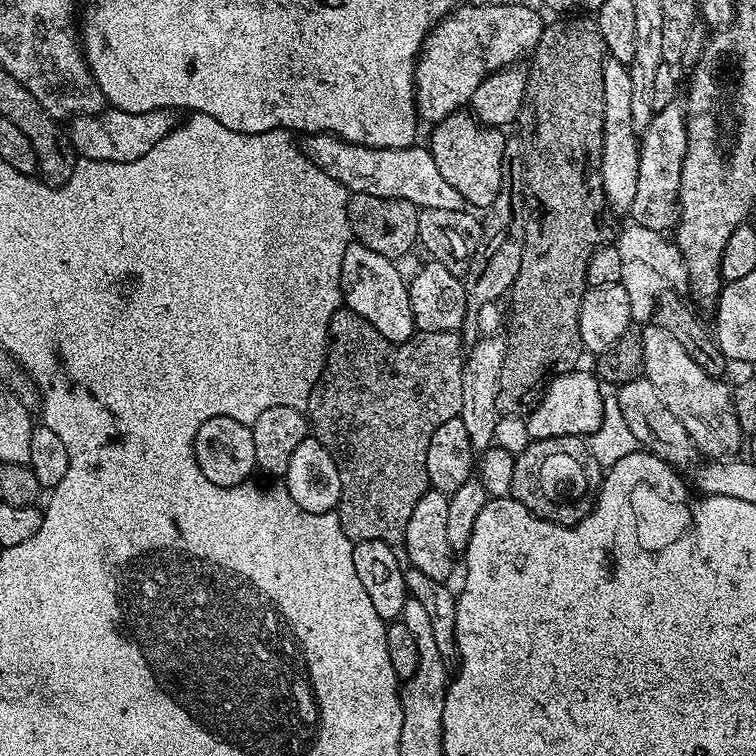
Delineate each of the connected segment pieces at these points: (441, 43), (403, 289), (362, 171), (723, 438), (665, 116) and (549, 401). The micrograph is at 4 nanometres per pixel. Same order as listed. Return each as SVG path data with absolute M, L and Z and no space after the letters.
M468 4L457 6L444 17L436 21L432 31L424 40L424 47L416 62L416 114L428 126L442 122L452 112L459 112L471 101L474 90L496 72L513 67L517 62L535 52L542 38L546 20L543 20L528 4Z
M349 242L339 255L342 258L340 295L346 307L366 318L366 322L370 322L370 326L374 326L382 338L395 344L410 339L417 331L417 326L408 301L406 276L396 269L397 265L390 258L370 250L370 246L355 242Z
M317 132L303 137L302 151L330 178L338 181L349 193L374 194L374 198L398 198L417 208L461 211L464 199L434 166L434 158L427 147L371 148L343 140L330 132Z
M655 324L645 325L641 329L644 348L644 376L651 381L652 385L662 395L662 402L673 411L686 432L693 438L697 451L701 455L708 455L709 459L720 460L729 456L737 455L744 438L744 431L738 422L736 408L733 405L733 393L731 387L724 384L725 381L715 376L706 374L704 370L691 358L690 354L679 345L678 338L671 337L666 330Z
M660 110L643 129L638 162L638 190L634 194L631 223L668 234L680 218L680 179L688 149L688 125L683 111Z
M576 368L571 372L560 373L548 382L537 403L537 406L540 403L538 408L533 407L532 414L528 414L526 418L527 430L532 440L568 436L586 438L596 433L602 426L606 397L600 388L601 381L595 373L590 374L582 369Z

